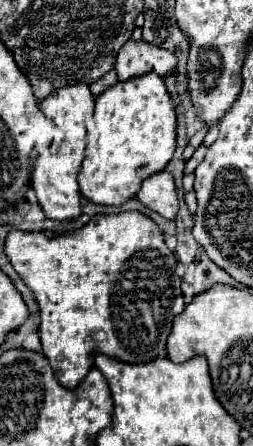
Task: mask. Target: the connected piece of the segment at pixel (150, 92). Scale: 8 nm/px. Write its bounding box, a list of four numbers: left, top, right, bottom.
[79,73,175,205]

